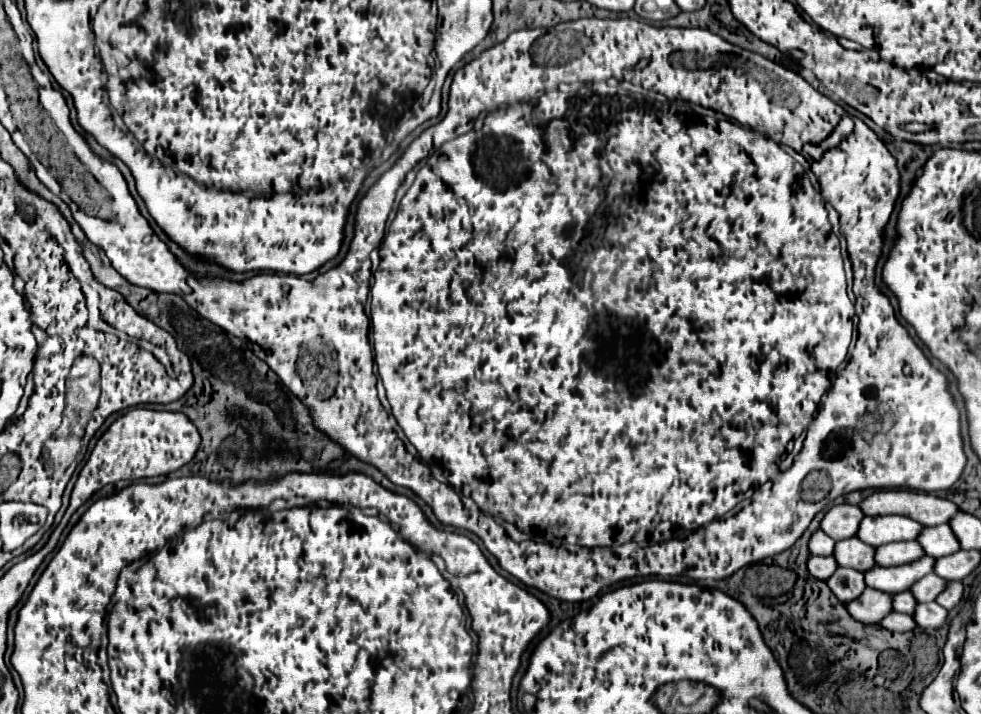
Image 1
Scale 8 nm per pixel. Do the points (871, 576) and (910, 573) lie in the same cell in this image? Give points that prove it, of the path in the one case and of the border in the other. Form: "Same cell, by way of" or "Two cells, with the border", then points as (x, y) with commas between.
Same cell, by way of (889, 583)

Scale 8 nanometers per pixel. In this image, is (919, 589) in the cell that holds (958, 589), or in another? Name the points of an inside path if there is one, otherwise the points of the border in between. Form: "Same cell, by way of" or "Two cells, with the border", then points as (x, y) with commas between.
Two cells, with the border (936, 601), (936, 598), (942, 592), (946, 591), (947, 585), (949, 585), (949, 581)

